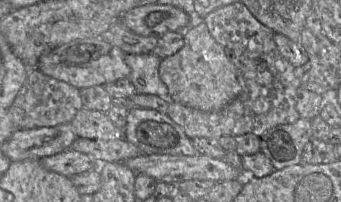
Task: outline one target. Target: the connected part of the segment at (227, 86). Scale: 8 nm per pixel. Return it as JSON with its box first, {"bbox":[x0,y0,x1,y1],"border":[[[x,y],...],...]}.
{"bbox":[159,22,242,112],"border":[[[204,22],[188,28],[183,38],[184,46],[177,53],[162,59],[159,66],[160,79],[167,86],[171,100],[203,112],[225,108],[242,90],[235,65]]]}

